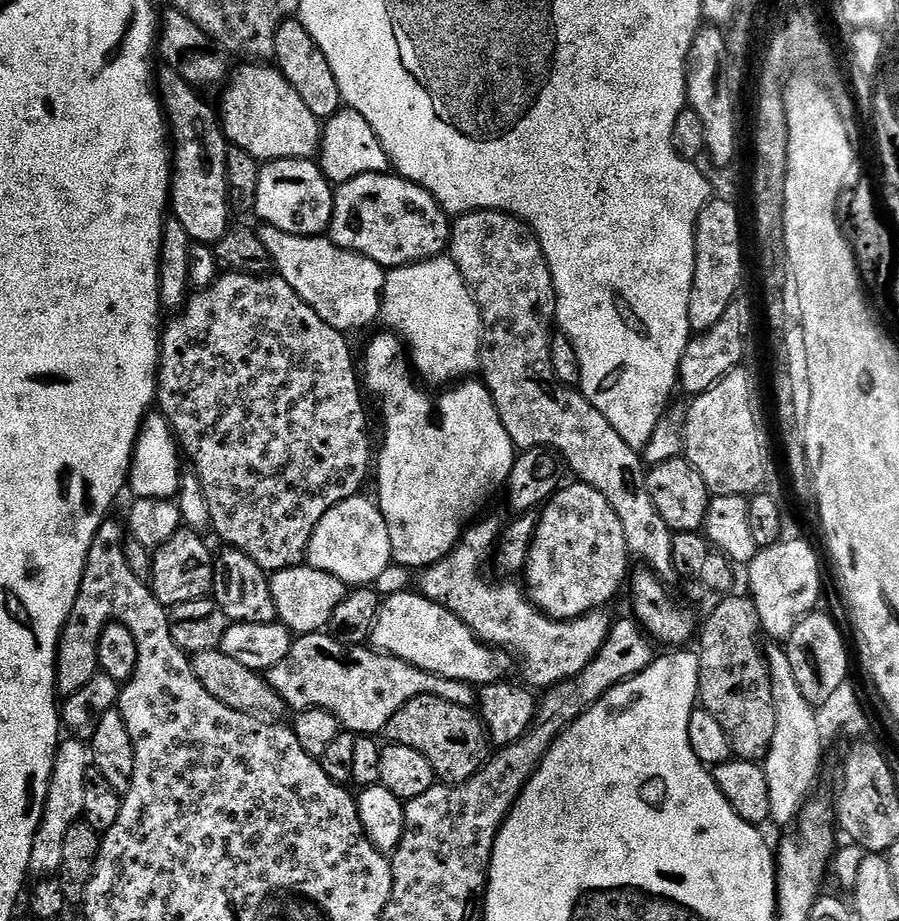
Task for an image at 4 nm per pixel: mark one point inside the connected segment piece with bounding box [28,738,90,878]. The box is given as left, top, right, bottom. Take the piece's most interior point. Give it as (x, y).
(64, 800)

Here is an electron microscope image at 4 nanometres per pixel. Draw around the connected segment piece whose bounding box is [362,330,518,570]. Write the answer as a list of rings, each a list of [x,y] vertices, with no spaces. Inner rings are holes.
[[[380,330],[380,333],[369,342],[368,349],[364,352],[364,360],[362,356],[362,384],[369,397],[372,395],[380,399],[380,416],[384,419],[384,437],[378,440],[378,451],[374,456],[374,484],[376,480],[376,493],[374,493],[374,496],[379,503],[380,513],[386,518],[386,526],[390,530],[392,558],[397,565],[400,563],[404,568],[423,570],[434,562],[441,560],[442,557],[451,554],[452,549],[456,547],[456,543],[460,541],[460,537],[464,535],[464,529],[468,527],[470,521],[477,515],[475,512],[483,506],[484,499],[499,484],[500,487],[507,485],[508,475],[516,461],[518,449],[516,443],[510,438],[510,434],[506,434],[506,426],[502,426],[502,418],[498,418],[498,410],[494,406],[494,398],[488,392],[486,385],[479,379],[468,378],[455,386],[449,387],[447,390],[441,391],[444,393],[437,400],[432,400],[430,393],[423,392],[423,390],[428,390],[421,387],[414,379],[414,372],[410,367],[410,356],[406,351],[404,341],[391,330]]]

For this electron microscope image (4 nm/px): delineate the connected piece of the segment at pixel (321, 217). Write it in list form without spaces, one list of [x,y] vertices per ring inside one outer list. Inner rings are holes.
[[[315,159],[307,160],[269,160],[258,174],[258,198],[255,215],[261,216],[264,224],[274,226],[278,230],[286,230],[286,234],[295,236],[324,236],[332,227],[333,185],[324,176],[319,163]]]

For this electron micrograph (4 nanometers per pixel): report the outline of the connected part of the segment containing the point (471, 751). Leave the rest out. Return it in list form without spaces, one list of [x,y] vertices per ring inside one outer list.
[[[437,696],[410,698],[385,726],[383,735],[391,743],[418,750],[445,784],[464,784],[490,759],[490,741],[484,722],[472,708],[446,702]]]

